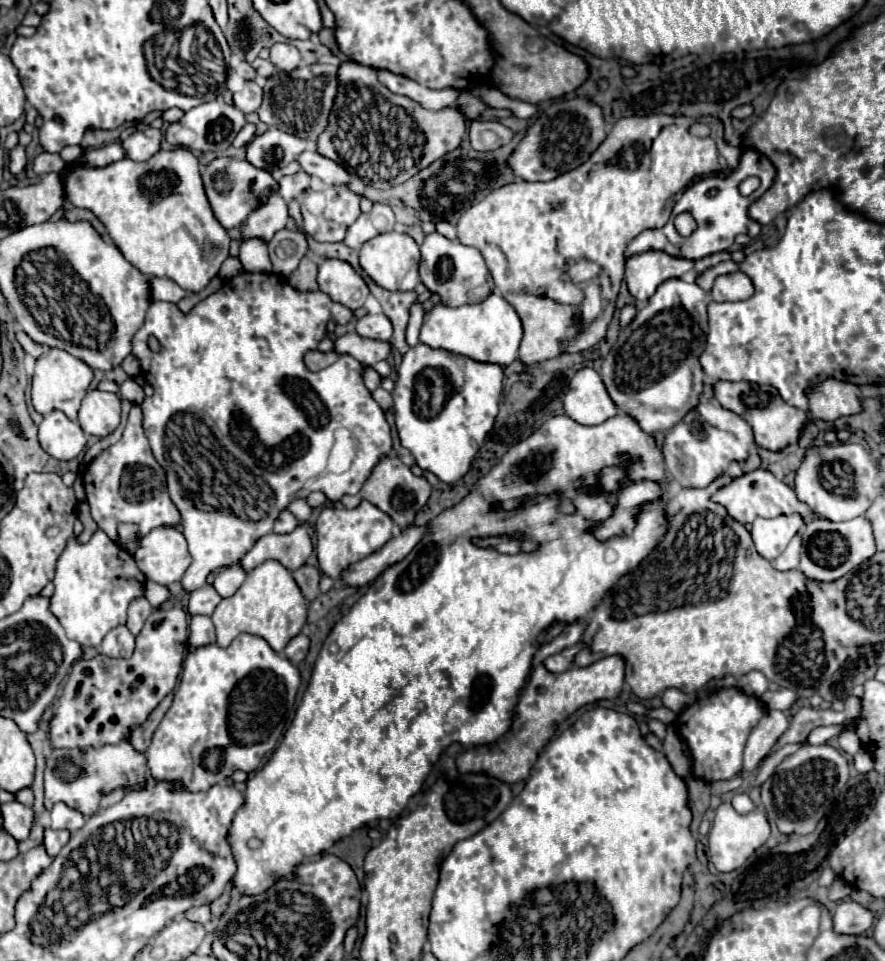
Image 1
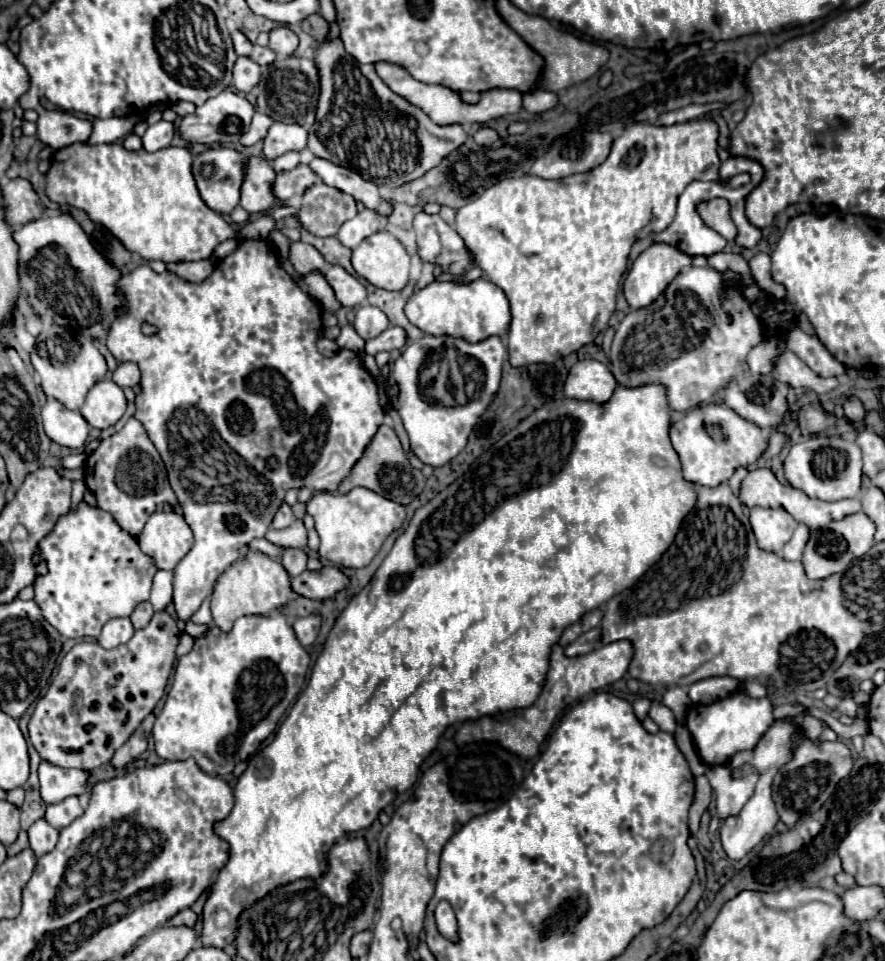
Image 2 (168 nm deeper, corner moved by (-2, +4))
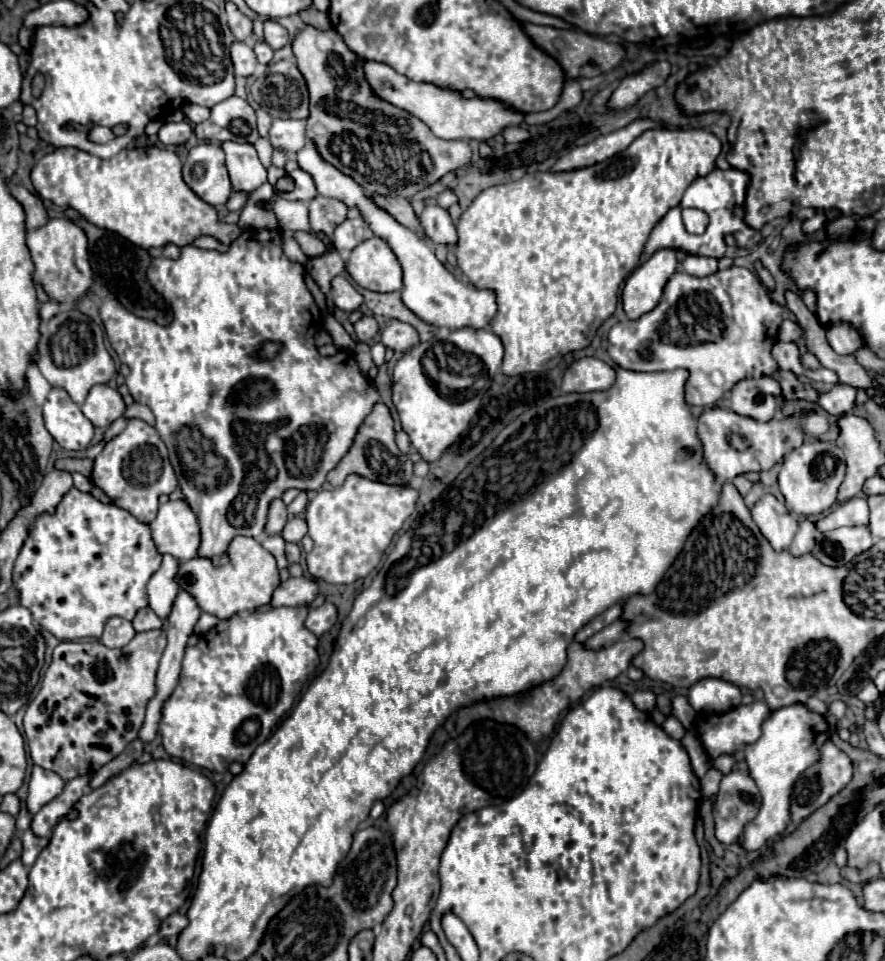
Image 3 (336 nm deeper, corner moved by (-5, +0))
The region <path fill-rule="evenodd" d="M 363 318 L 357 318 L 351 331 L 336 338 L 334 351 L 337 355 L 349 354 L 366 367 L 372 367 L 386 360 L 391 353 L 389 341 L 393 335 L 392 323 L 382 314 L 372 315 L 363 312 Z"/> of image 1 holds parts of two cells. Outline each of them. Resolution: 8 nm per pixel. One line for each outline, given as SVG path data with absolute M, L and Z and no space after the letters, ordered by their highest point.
M363 312L363 318L357 318L355 324L353 324L353 330L356 330L359 336L364 338L372 338L373 340L380 340L387 342L393 335L392 323L389 318L382 314L372 315Z
M353 329L344 336L336 338L334 343L334 351L337 355L349 354L366 367L375 366L377 362L386 360L392 351L389 341L382 342L372 338L364 338Z

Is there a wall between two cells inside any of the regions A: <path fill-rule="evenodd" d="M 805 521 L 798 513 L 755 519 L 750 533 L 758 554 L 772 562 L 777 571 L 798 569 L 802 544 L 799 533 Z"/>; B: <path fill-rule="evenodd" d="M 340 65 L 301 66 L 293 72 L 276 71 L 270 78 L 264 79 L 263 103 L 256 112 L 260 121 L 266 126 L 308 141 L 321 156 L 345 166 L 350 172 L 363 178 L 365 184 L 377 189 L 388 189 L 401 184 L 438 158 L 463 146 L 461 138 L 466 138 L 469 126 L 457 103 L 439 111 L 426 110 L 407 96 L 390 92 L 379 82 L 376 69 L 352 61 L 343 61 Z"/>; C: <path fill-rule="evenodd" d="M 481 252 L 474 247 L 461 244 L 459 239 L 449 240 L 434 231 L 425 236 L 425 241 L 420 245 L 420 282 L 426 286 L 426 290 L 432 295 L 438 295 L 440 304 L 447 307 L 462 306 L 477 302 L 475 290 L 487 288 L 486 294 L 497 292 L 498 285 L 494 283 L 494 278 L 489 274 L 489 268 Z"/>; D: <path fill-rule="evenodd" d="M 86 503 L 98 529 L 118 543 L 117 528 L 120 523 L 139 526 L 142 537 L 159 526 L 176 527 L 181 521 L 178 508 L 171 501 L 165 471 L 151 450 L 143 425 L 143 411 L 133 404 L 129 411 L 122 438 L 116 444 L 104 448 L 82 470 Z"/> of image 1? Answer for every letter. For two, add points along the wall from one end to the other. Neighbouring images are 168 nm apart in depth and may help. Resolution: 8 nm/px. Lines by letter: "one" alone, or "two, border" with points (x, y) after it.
A: two, border (798, 534), (784, 548), (771, 561)
B: two, border (340, 66), (339, 88), (328, 115), (327, 126), (313, 144)
C: one
D: one

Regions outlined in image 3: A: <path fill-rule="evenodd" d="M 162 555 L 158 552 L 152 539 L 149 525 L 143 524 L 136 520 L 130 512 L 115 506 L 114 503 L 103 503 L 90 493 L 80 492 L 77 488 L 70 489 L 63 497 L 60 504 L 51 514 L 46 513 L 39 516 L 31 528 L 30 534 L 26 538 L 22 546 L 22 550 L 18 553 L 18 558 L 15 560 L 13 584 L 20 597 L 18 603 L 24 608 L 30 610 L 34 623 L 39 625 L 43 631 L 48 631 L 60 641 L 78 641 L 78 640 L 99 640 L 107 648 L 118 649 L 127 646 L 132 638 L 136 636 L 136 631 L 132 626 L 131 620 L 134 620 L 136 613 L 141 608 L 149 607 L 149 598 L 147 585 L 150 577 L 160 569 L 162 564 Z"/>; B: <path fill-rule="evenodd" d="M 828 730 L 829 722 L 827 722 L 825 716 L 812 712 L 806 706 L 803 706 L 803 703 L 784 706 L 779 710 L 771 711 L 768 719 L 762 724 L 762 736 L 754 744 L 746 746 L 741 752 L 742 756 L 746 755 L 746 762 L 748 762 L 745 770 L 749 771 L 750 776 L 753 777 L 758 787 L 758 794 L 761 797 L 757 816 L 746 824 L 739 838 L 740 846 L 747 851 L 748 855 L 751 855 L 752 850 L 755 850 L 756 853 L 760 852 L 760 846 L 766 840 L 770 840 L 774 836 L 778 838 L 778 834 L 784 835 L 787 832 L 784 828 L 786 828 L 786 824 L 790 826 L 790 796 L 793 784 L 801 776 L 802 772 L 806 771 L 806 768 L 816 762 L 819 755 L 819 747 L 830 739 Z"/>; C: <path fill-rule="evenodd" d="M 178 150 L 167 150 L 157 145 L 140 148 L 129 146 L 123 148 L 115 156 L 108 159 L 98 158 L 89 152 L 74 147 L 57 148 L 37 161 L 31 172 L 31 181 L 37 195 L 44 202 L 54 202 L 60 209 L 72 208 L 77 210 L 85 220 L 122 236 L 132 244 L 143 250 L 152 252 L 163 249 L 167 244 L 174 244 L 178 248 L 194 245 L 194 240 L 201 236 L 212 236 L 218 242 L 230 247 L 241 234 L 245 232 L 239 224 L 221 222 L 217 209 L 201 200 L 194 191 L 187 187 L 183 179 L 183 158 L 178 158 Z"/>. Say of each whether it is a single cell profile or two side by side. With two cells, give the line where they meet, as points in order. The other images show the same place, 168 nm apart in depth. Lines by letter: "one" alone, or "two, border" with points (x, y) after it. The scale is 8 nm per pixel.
A: two, border (130, 621), (124, 617), (110, 617), (105, 622), (99, 639)
B: one
C: one

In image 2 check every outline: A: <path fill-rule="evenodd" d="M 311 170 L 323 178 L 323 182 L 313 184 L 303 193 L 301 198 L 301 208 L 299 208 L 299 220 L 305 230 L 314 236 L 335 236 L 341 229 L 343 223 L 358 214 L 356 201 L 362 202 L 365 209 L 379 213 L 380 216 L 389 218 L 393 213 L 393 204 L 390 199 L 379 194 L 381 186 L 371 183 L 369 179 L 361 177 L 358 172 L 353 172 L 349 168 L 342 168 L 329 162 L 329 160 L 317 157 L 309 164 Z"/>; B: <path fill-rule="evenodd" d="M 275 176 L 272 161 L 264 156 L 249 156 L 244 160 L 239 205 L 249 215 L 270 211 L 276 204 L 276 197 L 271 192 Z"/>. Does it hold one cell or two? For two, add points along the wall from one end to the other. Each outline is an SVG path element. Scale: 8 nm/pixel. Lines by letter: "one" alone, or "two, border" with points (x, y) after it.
A: two, border (323, 182), (345, 191), (356, 200)
B: one

